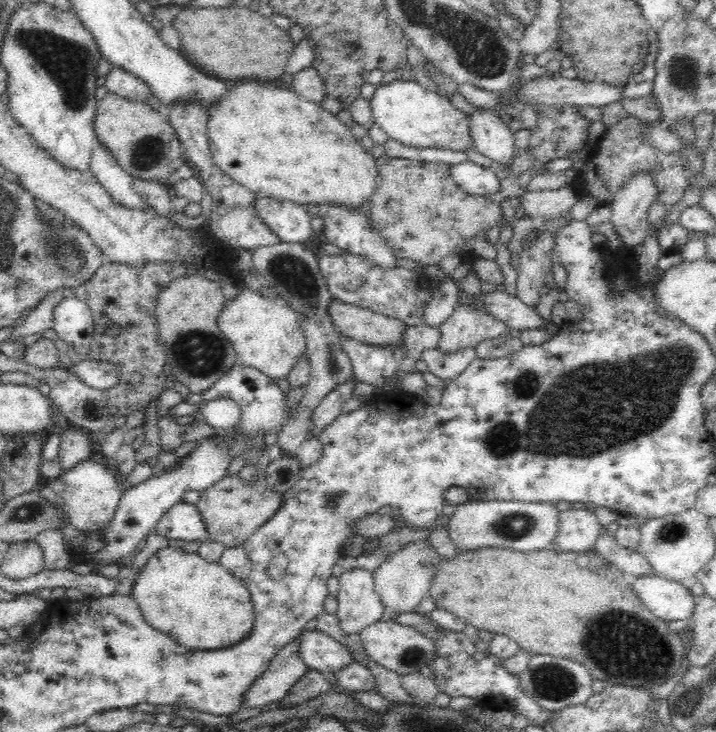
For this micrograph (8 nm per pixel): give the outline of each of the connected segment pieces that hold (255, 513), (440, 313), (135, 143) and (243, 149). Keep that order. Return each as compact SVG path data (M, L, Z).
M226 474L210 488L203 490L195 505L206 523L208 540L221 542L225 547L237 547L278 512L282 506L282 493L270 489L262 480L246 482L236 474Z
M450 275L444 276L426 306L425 324L439 326L455 312L458 306L458 283Z
M107 92L97 101L94 132L97 143L110 149L115 161L132 178L171 185L177 169L186 162L180 139L174 132L168 115L154 109L148 101L130 101Z
M247 80L239 82L238 86L234 85L235 81L228 81L228 90L226 96L222 98L222 102L218 102L217 106L210 106L207 109L208 122L206 122L206 135L208 135L208 145L212 153L214 163L222 170L224 174L230 176L236 183L242 187L248 188L256 198L276 198L279 200L288 200L298 205L325 205L325 206L344 206L348 209L358 209L366 202L370 202L376 188L379 184L379 173L377 168L377 160L374 159L371 151L366 151L362 147L361 139L354 137L352 130L348 126L344 126L340 119L334 114L330 114L328 110L320 108L318 103L310 102L308 99L296 94L291 89L275 87L273 85L265 85L261 80Z

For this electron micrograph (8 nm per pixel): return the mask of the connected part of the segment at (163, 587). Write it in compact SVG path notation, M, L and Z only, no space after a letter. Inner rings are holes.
M165 547L154 554L143 555L145 563L135 572L131 595L146 623L169 634L187 650L226 649L250 637L250 630L254 628L254 605L244 580L236 578L219 561L205 561L197 552L186 552L183 548Z

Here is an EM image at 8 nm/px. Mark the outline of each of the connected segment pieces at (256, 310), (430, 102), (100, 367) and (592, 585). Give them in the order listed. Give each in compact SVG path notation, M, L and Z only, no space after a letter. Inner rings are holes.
M246 285L240 293L227 302L219 315L217 321L220 331L232 343L240 363L256 368L276 381L287 378L306 350L306 337L296 312L282 300L261 296Z
M410 78L378 84L370 99L370 108L374 122L386 132L388 138L406 146L446 148L460 152L473 148L468 114L454 107L442 92L428 90Z
M90 358L81 363L74 363L69 370L90 388L101 391L114 386L119 379L118 371L112 363Z
M486 547L466 549L451 559L440 556L438 559L427 597L434 598L438 608L478 630L505 634L519 644L521 651L580 662L593 679L606 681L608 686L638 686L653 690L686 668L686 641L669 629L667 621L654 616L632 589L627 574L594 550L575 553L548 549L524 553Z

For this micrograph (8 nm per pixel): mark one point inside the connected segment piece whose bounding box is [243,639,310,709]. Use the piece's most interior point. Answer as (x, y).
(287, 668)

